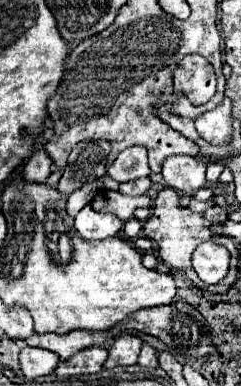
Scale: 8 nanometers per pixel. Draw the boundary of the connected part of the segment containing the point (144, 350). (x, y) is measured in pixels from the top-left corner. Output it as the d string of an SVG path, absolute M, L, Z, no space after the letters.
M143 343L143 347L141 347L141 355L139 355L137 363L139 363L141 367L149 367L149 369L159 367L159 363L157 363L157 351L155 351L149 343Z

